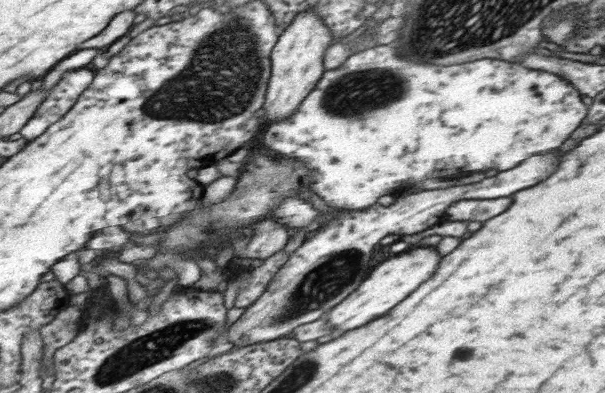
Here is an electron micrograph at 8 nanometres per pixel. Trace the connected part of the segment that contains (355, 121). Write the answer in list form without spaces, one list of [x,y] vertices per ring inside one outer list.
[[[388,45],[350,54],[336,69],[324,72],[292,117],[263,129],[262,143],[267,150],[296,159],[310,169],[310,192],[338,209],[364,209],[376,203],[380,195],[428,179],[434,171],[454,171],[460,167],[476,167],[464,169],[464,173],[512,169],[530,155],[560,147],[583,121],[588,106],[564,78],[498,61],[478,59],[460,65],[412,63],[400,59],[396,49]]]

